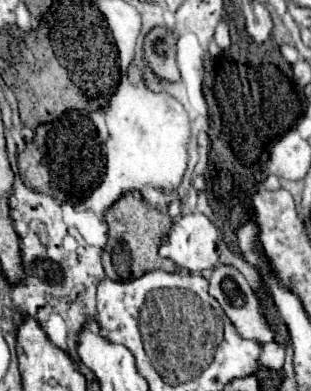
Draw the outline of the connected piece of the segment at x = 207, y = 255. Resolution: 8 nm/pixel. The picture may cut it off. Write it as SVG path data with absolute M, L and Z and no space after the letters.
M178 215L162 239L160 255L172 259L180 269L192 273L210 269L218 263L218 231L206 215Z

